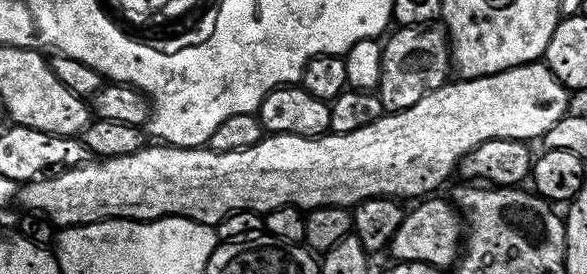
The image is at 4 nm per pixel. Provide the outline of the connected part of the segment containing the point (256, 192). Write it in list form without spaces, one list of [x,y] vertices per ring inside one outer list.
[[[545,64],[518,66],[488,78],[474,78],[468,82],[452,81],[437,92],[425,96],[421,104],[413,104],[400,114],[387,114],[381,120],[348,134],[328,133],[321,138],[301,136],[264,137],[253,148],[241,152],[217,152],[210,148],[188,148],[166,144],[148,144],[143,150],[120,158],[91,160],[72,170],[54,176],[44,176],[28,182],[17,195],[24,211],[40,210],[48,214],[56,227],[76,227],[107,222],[111,219],[130,219],[132,222],[159,222],[163,218],[188,218],[206,226],[218,227],[229,215],[240,210],[268,215],[277,208],[298,206],[304,211],[321,206],[354,208],[370,198],[423,200],[439,192],[459,169],[459,163],[471,150],[481,144],[501,140],[517,140],[528,144],[541,140],[567,117],[569,91],[553,76]]]

